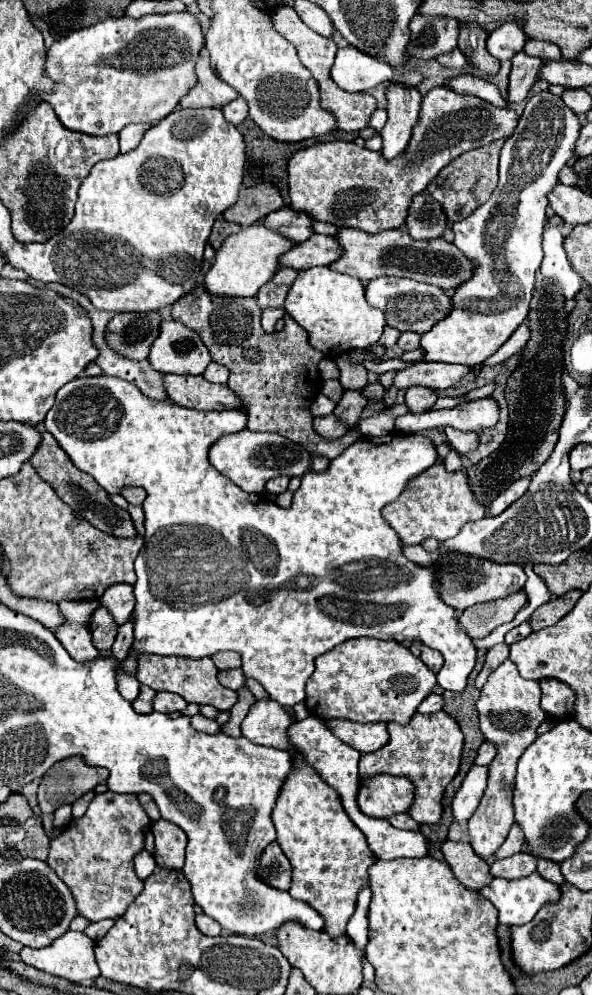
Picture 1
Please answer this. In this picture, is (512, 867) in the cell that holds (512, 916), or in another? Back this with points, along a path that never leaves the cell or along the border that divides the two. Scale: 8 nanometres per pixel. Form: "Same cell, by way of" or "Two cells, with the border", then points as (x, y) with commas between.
Two cells, with the border (494, 878), (500, 877), (500, 879), (514, 881), (515, 879), (522, 879), (523, 877), (528, 877), (529, 875), (532, 875), (534, 872), (536, 872)

